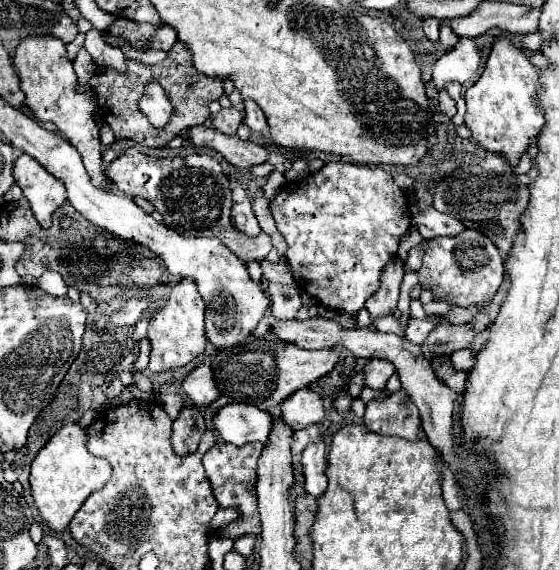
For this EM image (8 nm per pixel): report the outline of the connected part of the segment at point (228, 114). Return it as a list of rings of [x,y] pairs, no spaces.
[[[234,106],[230,108],[222,108],[216,116],[210,116],[212,126],[224,134],[236,134],[238,124],[242,122],[242,112]]]

